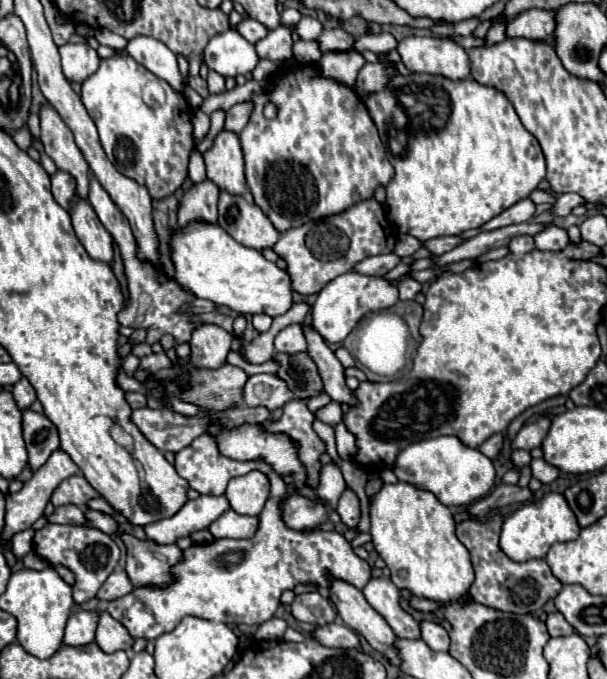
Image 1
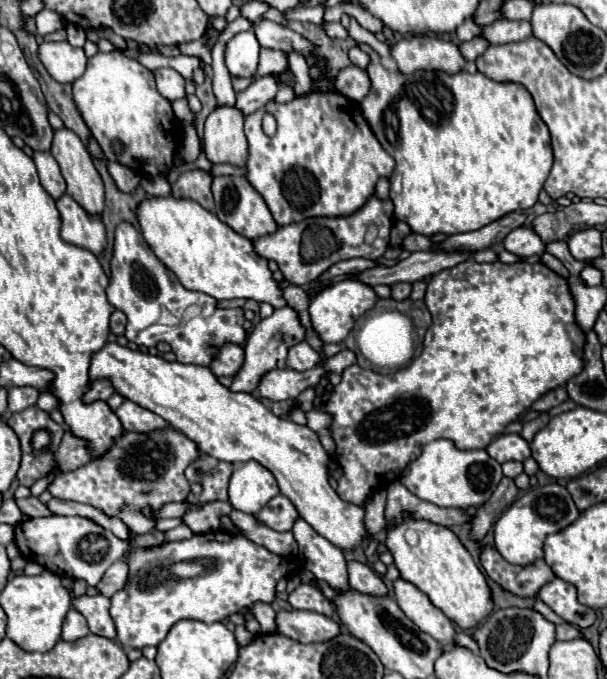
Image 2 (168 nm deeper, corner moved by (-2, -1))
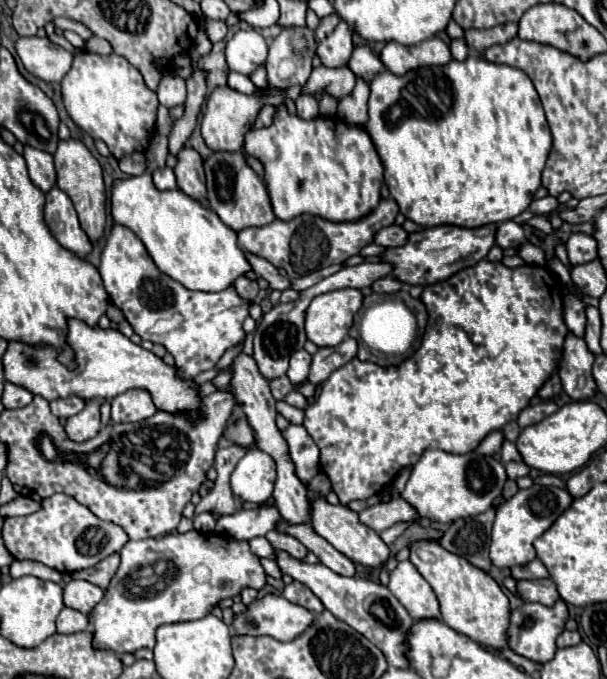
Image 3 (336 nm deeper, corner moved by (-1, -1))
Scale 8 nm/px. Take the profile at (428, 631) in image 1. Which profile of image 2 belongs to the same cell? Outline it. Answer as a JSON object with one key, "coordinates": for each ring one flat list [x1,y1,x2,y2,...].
{"coordinates":[[397,578,393,582,393,598,397,600,399,608,405,612,407,618,411,618,423,632,433,636,441,646,451,644,455,636,455,628,439,608,435,608,427,594,419,592,415,584]]}

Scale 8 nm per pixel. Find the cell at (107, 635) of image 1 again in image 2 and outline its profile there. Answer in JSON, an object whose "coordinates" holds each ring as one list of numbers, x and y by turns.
{"coordinates":[[103,594,73,596,71,604,75,610,79,610,85,616,89,630,93,634,99,634,99,636,105,636,111,640,115,638,115,624,109,614,109,598,107,596,103,596]]}

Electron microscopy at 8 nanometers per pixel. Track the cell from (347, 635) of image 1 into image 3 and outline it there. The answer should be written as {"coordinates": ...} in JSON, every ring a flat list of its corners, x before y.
{"coordinates":[[268,594,256,600,240,616,234,616,236,634,272,636,280,642,298,638,308,626,312,626,314,614,298,604,288,602,282,596]]}

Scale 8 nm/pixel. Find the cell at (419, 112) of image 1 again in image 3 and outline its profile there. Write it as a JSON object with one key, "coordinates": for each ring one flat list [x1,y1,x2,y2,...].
{"coordinates":[[470,56,464,62,458,60,450,60,444,66,428,66,428,68,418,68,412,70,404,76,396,76,390,70,382,70,378,72,372,82,370,82,370,100,368,100,368,122,366,122,366,132,370,134,372,130,372,142,384,162,384,182,392,198,398,202,400,212,424,226,424,228,432,228,432,226,460,226,460,228,480,228,484,224,496,224,496,222,504,222,510,220,518,214,522,214,524,210,528,210,530,202,534,200,534,192,540,186,540,174,544,170,544,164,548,160,550,148,552,148,552,136,546,124,546,116,538,98,538,92,532,84,532,80,518,68,512,66,504,66,504,64,492,64,480,56]]}

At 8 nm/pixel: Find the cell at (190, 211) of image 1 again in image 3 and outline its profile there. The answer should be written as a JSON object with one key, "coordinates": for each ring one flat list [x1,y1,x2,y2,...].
{"coordinates":[[184,148,178,152,178,164,174,166,178,188,196,198,198,202,206,200,206,178,204,178,204,162,200,154,192,148]]}

